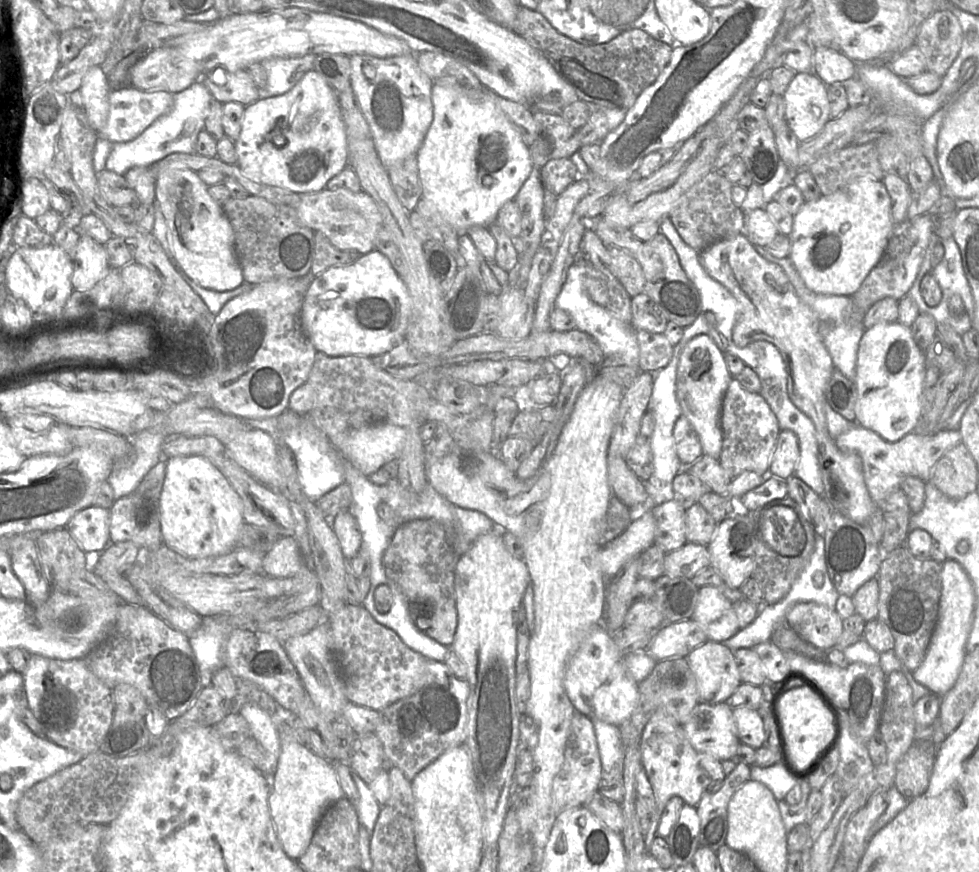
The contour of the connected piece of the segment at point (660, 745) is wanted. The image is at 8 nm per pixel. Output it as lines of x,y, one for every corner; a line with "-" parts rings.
657,710
647,723
641,739
641,762
655,793
657,808
651,817
650,838
656,830
668,800
678,796
693,807
705,792
713,792
726,774
721,760
696,751
689,743
683,726
665,710

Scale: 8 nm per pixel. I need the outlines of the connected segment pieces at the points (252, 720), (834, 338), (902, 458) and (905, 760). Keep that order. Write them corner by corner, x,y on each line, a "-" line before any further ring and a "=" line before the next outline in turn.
244,704
239,715
246,719
251,737
258,741
266,752
264,775
270,780
281,752
279,732
270,715
255,704
=
760,246
755,247
763,258
783,269
798,297
817,315
820,323
820,334
827,352
829,352
832,358
835,369
838,369
846,378
855,381
859,342
866,330
863,324
863,318
866,312
861,312
856,308
852,297
823,295
811,291
800,278
789,256
776,258
768,253
765,248
=
858,424
836,438
836,446
842,451
857,453
863,465
864,480
876,505
890,491
900,488
907,476
916,476
924,482
930,476
938,460
950,449
962,442
957,430
940,430
934,433
914,431
897,442
888,442
877,433
=
932,739
915,740
897,762
894,787
908,800
926,791
937,747

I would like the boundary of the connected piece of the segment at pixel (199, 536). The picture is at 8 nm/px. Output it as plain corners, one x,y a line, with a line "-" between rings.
202,455
164,458
166,472
158,497
164,544
194,559
223,556
234,550
244,524
243,503
228,479

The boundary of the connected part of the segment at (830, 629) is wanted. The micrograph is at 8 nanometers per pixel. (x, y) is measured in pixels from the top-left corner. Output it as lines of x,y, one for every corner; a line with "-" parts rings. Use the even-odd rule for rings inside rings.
814,602
791,606
786,623
802,639
821,650
835,648
844,631
843,619
834,609

